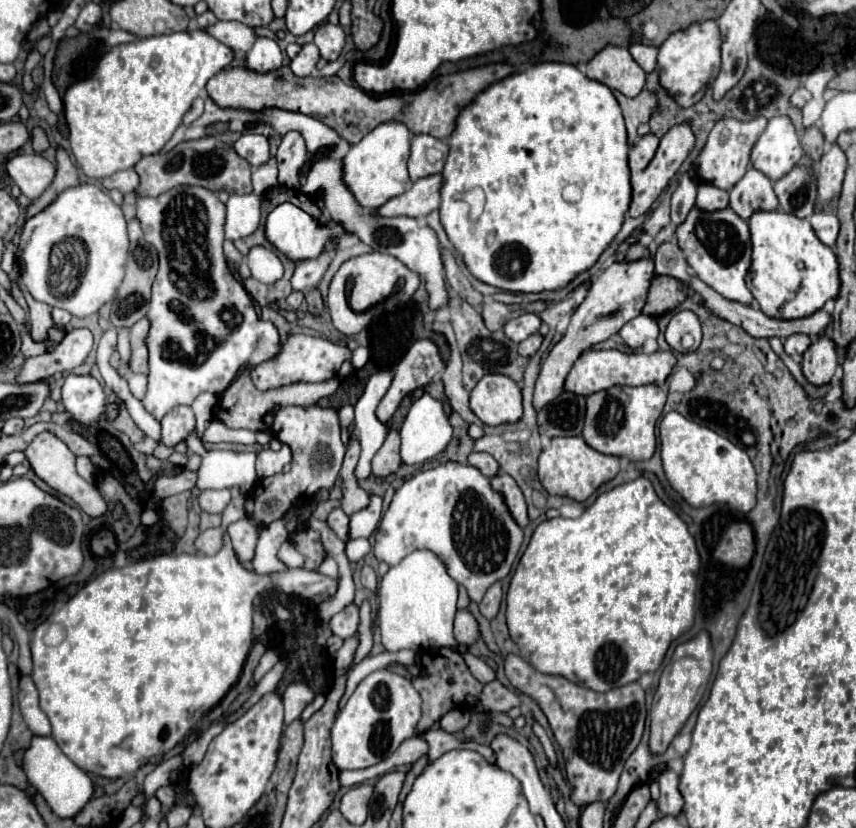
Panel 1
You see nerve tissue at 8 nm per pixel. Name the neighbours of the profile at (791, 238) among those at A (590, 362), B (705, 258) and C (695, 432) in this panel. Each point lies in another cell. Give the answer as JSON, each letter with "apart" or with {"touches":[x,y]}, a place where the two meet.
{"A":"apart","B":{"touches":[750,264]},"C":"apart"}

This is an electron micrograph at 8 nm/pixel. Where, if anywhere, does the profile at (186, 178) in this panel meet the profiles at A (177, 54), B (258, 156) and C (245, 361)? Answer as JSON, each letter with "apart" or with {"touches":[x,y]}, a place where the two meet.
{"A":{"touches":[145,156]},"B":{"touches":[242,157]},"C":{"touches":[184,185]}}

